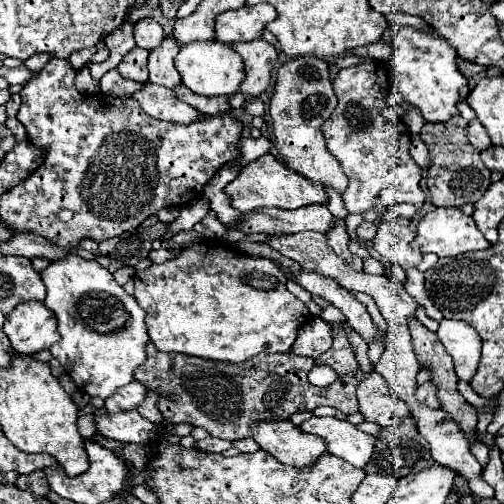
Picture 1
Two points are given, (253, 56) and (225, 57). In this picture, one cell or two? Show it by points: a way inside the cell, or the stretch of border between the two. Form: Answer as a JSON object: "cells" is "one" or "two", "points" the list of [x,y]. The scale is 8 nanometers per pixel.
{"cells":"two","points":[[231,45],[231,47],[243,58],[244,61],[245,78],[244,81],[240,84],[240,87],[238,88],[237,92]]}

